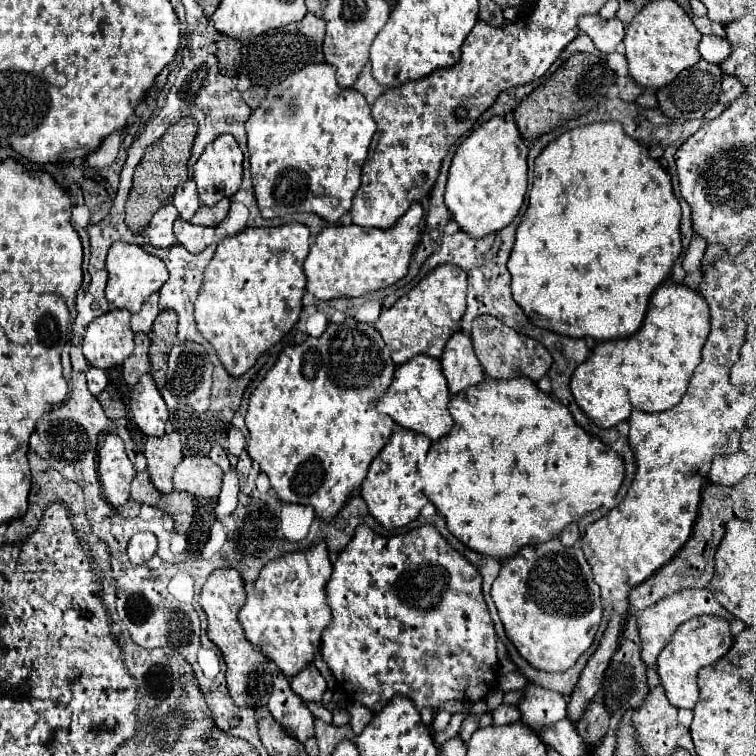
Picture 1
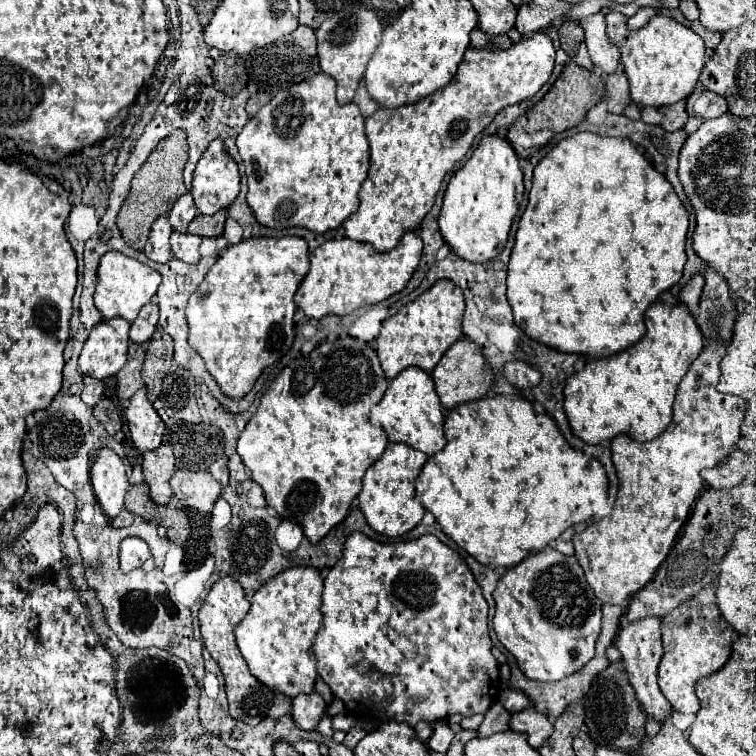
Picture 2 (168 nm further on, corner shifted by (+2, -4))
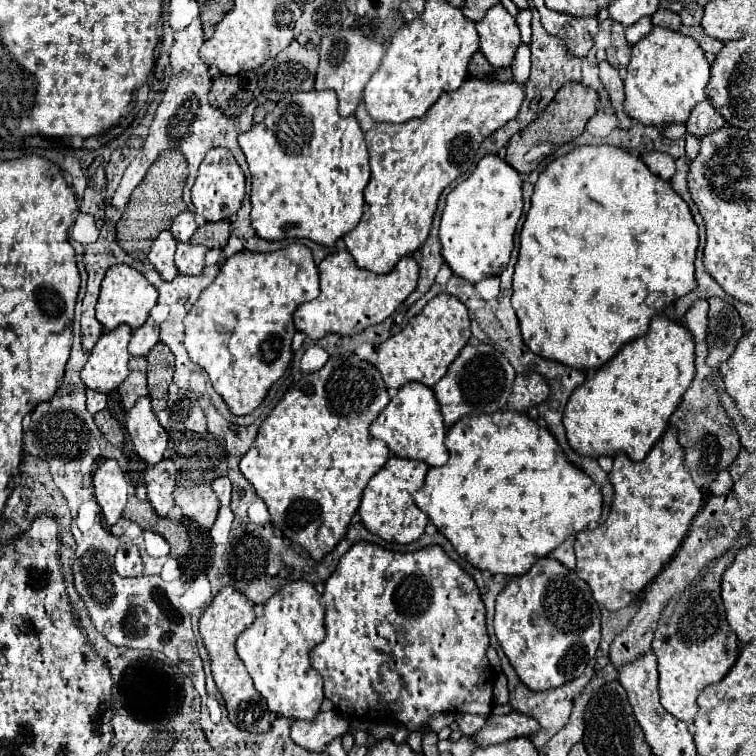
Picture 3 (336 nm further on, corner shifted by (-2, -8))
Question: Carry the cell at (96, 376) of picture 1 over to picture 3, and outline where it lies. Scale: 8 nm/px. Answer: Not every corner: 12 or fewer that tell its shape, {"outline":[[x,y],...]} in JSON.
{"outline":[[87,390],[87,410],[101,412],[107,406],[105,394]]}

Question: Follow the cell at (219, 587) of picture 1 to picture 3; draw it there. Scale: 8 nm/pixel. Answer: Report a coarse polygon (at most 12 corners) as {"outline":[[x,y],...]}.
{"outline":[[225,586],[199,634],[229,720],[267,732],[271,712],[235,652],[253,602]]}

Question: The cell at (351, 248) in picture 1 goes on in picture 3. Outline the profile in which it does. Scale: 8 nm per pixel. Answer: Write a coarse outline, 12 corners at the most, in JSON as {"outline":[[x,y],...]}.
{"outline":[[347,250],[319,264],[293,316],[311,340],[383,322],[415,290],[409,254],[383,276]]}

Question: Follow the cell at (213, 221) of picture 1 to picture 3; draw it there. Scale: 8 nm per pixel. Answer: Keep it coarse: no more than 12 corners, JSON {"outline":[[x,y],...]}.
{"outline":[[229,220],[205,222],[191,236],[193,244],[225,248]]}

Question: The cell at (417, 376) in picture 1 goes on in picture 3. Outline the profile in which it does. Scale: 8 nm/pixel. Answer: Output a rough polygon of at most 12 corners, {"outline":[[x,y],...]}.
{"outline":[[399,388],[371,424],[397,456],[449,460],[435,392]]}

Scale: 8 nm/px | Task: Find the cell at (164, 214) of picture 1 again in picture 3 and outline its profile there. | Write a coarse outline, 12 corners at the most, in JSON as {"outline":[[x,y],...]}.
{"outline":[[169,230],[153,240],[147,256],[165,280],[179,272],[173,262],[177,240]]}

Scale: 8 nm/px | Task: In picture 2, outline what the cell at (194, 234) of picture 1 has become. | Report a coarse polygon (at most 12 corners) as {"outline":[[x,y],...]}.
{"outline":[[171,236],[173,256],[197,264],[201,260],[199,236]]}

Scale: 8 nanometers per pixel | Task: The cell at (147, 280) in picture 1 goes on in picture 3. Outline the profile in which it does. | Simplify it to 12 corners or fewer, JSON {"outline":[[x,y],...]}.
{"outline":[[113,264],[101,284],[105,330],[139,328],[157,288],[133,266]]}

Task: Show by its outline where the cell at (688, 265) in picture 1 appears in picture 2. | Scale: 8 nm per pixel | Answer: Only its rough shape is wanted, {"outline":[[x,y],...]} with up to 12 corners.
{"outline":[[691,278],[681,290],[679,302],[697,312],[705,286],[703,278]]}

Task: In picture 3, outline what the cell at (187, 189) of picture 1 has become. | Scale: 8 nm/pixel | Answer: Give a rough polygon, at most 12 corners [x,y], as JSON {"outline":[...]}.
{"outline":[[181,212],[171,226],[175,240],[189,242],[197,230],[195,214]]}

